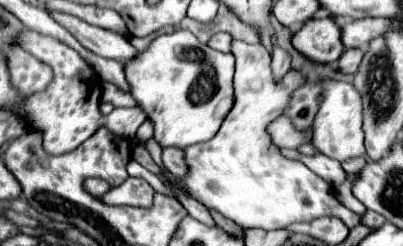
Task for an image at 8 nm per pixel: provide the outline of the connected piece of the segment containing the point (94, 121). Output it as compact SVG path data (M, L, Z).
M27 29L19 43L37 59L45 59L45 63L53 69L55 77L43 93L35 93L25 101L25 109L31 119L31 129L41 131L45 135L45 149L51 155L63 155L73 151L77 145L89 139L89 125L141 125L147 115L141 107L131 109L113 109L111 115L99 113L99 85L101 79L95 77L95 71L79 57L79 53L65 43L39 35Z

